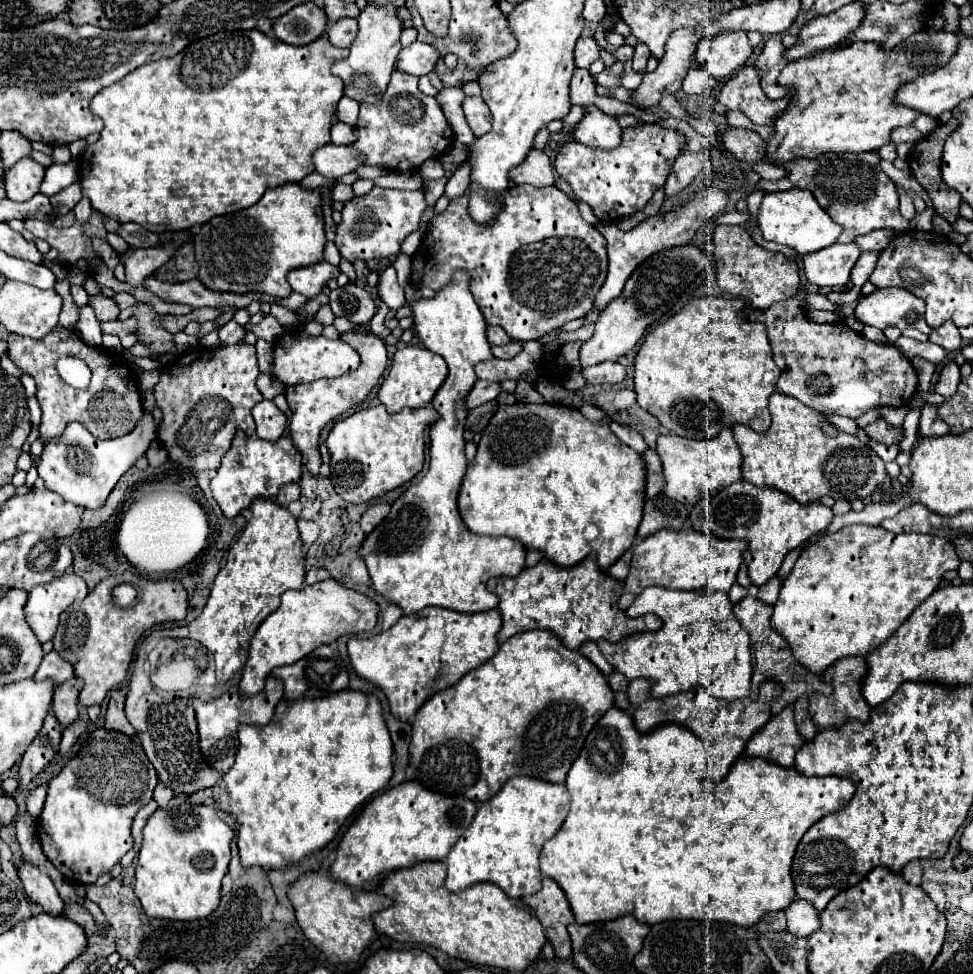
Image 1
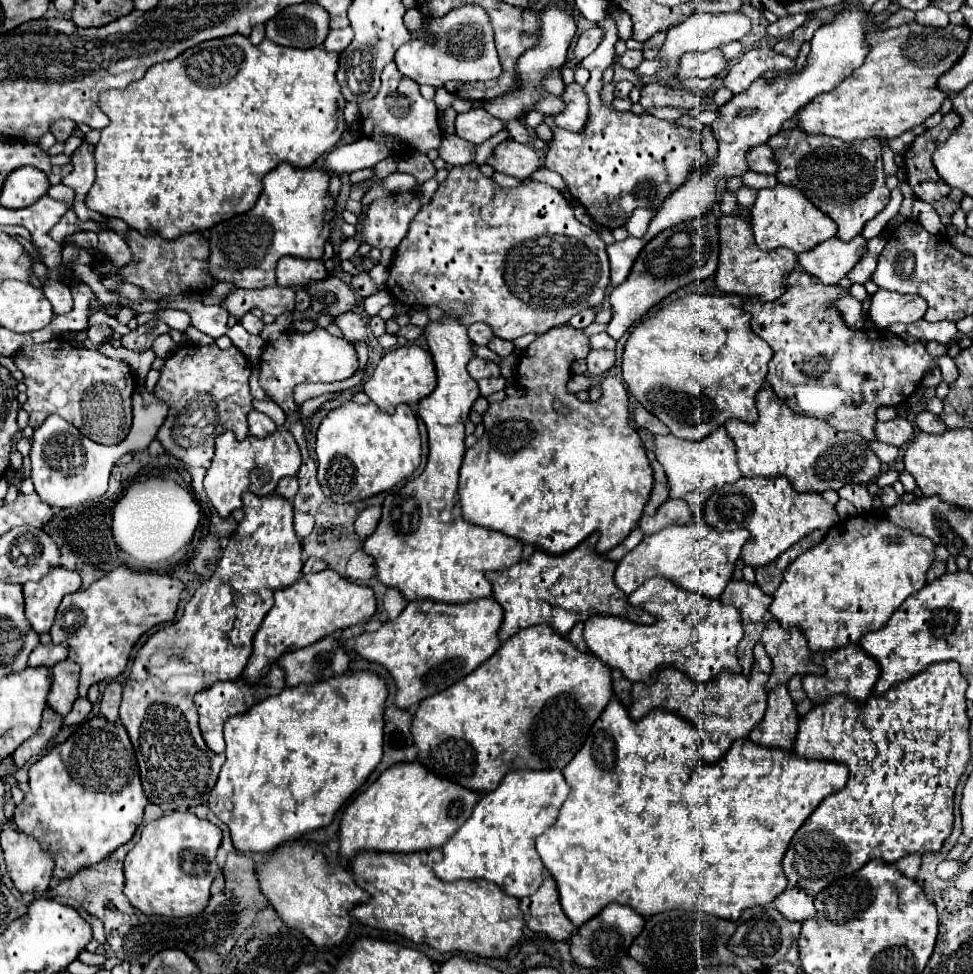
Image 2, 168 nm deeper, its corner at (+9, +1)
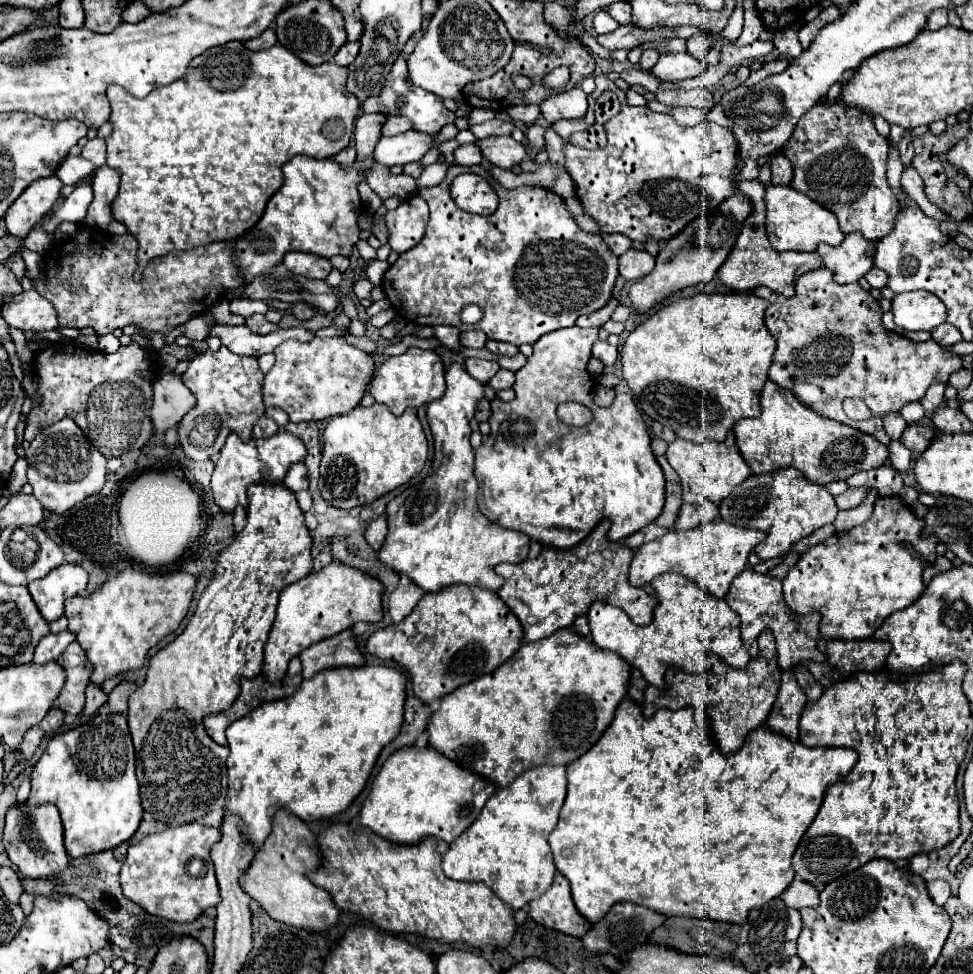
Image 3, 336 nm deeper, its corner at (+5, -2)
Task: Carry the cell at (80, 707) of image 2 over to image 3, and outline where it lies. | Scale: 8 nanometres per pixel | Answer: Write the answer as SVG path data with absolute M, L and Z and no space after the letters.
M90 683L88 689L86 689L86 707L84 707L84 715L94 715L106 701L108 701L108 695L102 691L102 687Z

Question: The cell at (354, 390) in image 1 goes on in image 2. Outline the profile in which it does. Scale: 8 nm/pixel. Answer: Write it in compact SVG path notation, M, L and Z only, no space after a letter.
M358 312L340 314L340 318L334 318L334 324L342 330L344 340L348 340L350 344L356 344L356 342L364 342L366 346L370 344L364 320L362 320L362 316Z

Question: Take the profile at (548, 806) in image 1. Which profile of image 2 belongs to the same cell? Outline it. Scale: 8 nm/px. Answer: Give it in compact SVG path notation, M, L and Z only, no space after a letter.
M518 770L506 774L500 786L480 798L472 816L442 846L444 858L434 864L434 874L442 882L484 878L514 898L534 894L536 882L540 888L546 872L534 844L536 838L556 822L568 792L570 788L558 770Z

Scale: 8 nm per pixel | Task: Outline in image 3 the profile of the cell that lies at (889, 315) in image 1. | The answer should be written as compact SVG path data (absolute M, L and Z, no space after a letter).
M908 291L892 299L894 323L908 331L930 331L946 321L944 303L928 291Z

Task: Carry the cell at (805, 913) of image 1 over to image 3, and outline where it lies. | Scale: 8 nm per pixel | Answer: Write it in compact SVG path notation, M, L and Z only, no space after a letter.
M794 879L788 889L782 893L782 901L792 909L816 907L818 905L818 889L814 889L808 881Z

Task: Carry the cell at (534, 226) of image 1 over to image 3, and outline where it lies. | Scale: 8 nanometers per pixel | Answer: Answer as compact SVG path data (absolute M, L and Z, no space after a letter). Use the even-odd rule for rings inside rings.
M450 165L448 167L448 173L446 173L446 179L440 183L440 185L434 185L434 187L424 187L424 189L418 189L418 195L428 203L430 207L430 221L426 225L426 233L424 233L424 239L412 247L410 251L404 251L400 253L398 261L394 265L390 265L390 269L384 273L382 277L382 291L384 295L388 297L388 301L392 303L394 311L406 319L406 321L412 321L414 325L430 325L430 327L436 327L436 325L454 325L462 331L466 329L482 329L486 333L488 339L494 339L494 341L506 341L506 343L512 343L516 347L520 347L522 343L534 343L538 341L542 335L550 333L550 331L556 331L556 329L562 329L562 327L572 327L576 323L576 319L580 315L586 315L586 313L592 313L592 311L598 311L602 309L610 297L612 297L612 287L614 287L614 281L618 277L618 257L608 249L608 245L602 241L600 235L592 235L592 233L586 233L582 231L576 221L572 219L572 215L568 213L566 209L566 203L562 197L558 197L554 191L548 191L548 189L542 189L542 187L516 187L516 189L504 189L498 181L494 181L494 177L482 167L482 165L474 165L474 167L462 167L462 165ZM462 173L476 173L476 175L482 175L486 179L490 179L492 187L496 189L498 197L500 197L500 207L496 209L496 213L484 217L484 215L474 215L474 213L468 213L468 211L462 211L450 197L450 183L456 175L462 175ZM466 305L478 305L482 309L482 319L476 323L476 325L466 325L462 323L460 319L460 311L466 307Z

